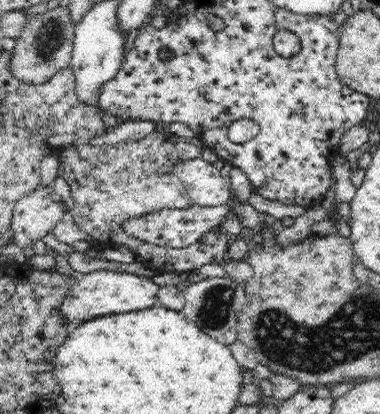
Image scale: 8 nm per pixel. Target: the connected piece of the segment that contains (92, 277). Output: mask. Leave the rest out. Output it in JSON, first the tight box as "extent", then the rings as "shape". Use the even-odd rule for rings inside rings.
{"extent":[62,270,161,325],"shape":[[[96,270],[90,274],[75,274],[69,296],[62,304],[62,313],[70,323],[76,325],[83,320],[103,314],[116,314],[151,308],[157,303],[161,287],[151,278],[136,276],[128,272]]]}

